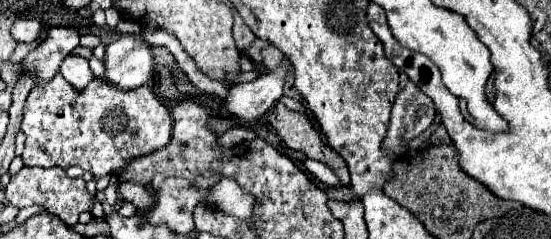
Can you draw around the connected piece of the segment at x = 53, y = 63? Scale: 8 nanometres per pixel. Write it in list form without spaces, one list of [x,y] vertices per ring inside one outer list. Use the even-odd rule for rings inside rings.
[[[51,28],[41,46],[25,56],[25,68],[21,74],[31,72],[39,78],[39,84],[49,82],[59,72],[59,66],[65,60],[65,56],[71,54],[71,50],[77,46],[79,34],[75,28]]]

